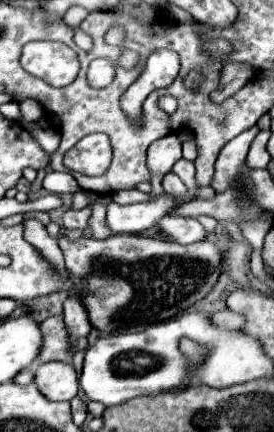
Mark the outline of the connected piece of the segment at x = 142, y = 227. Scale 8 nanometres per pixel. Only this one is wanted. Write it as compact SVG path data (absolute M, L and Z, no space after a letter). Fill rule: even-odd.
M161 194L153 202L141 202L129 206L109 202L107 228L111 230L111 234L141 234L149 230L161 216L171 214L177 202L179 202L177 198L165 194Z

